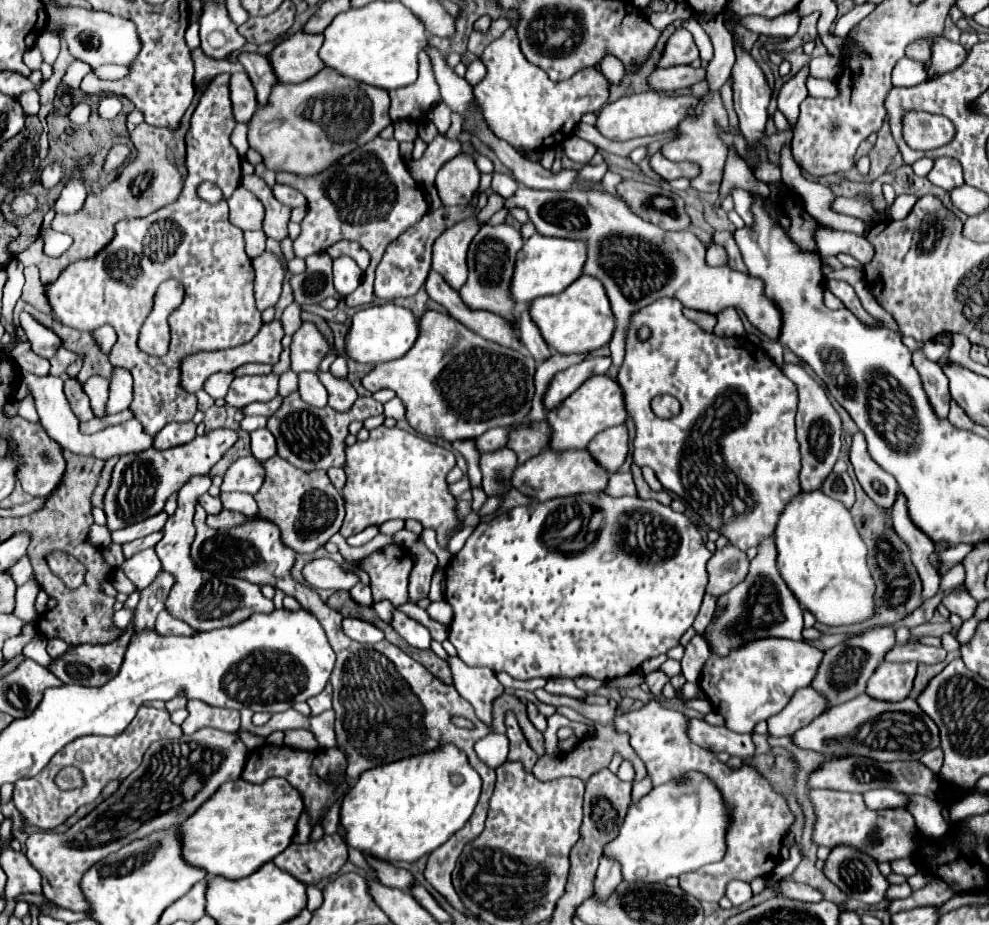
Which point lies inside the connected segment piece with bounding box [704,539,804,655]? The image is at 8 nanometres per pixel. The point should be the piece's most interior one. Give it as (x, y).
(763, 606)

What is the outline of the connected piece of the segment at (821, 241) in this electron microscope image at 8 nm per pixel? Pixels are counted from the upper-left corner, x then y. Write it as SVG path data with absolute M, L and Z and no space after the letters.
M820 225L816 229L814 241L816 241L821 260L834 270L844 268L838 261L836 253L848 253L848 255L856 257L862 265L866 261L870 261L872 255L874 255L874 249L866 241L866 237L860 237L860 235L848 233L848 231L840 231L840 229L834 229L834 227L828 227L828 225Z

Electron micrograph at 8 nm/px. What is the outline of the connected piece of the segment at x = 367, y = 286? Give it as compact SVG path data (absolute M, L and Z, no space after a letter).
M376 137L368 145L358 147L356 151L352 151L352 155L346 155L332 169L328 169L316 177L296 177L292 173L278 173L276 183L298 189L306 197L306 203L308 203L308 213L306 213L304 221L300 223L302 233L294 241L294 253L298 257L306 257L306 255L314 255L314 253L322 251L322 237L334 237L334 235L340 235L342 239L358 241L370 253L370 265L364 273L362 285L344 299L349 307L365 306L372 302L374 299L374 293L372 293L374 291L374 269L380 263L386 247L396 237L400 237L400 233L404 233L404 229L410 229L412 225L416 225L416 221L420 221L420 217L424 217L424 213L428 213L428 201L424 197L424 191L412 179L404 161L400 159L396 139L384 141L384 139Z

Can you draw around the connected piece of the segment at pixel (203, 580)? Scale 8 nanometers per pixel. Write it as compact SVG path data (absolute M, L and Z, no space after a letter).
M192 477L192 481L188 481L180 489L176 513L168 517L162 529L162 539L154 547L156 555L160 557L162 571L170 571L176 577L176 585L170 591L166 609L174 617L192 625L196 631L212 631L218 627L236 625L240 621L246 621L254 613L274 611L274 601L262 595L260 585L254 585L244 579L234 579L234 577L224 577L224 575L214 575L210 571L202 571L190 559L190 543L194 539L194 525L192 525L194 505L196 505L196 499L210 489L210 485L212 485L210 477Z

